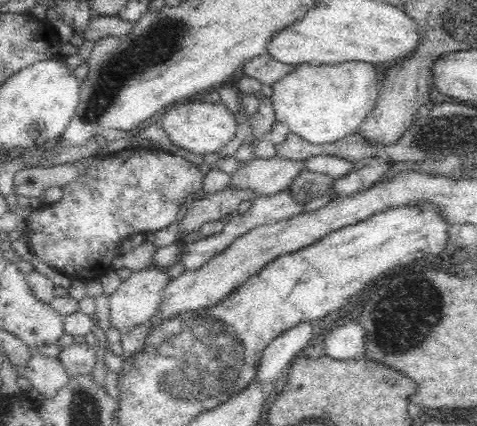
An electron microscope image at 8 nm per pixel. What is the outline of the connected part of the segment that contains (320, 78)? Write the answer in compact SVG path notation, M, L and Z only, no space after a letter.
M346 61L336 64L300 63L292 72L272 85L271 103L276 121L284 123L291 133L313 144L333 143L358 131L359 126L375 107L379 93L376 69L373 64Z

